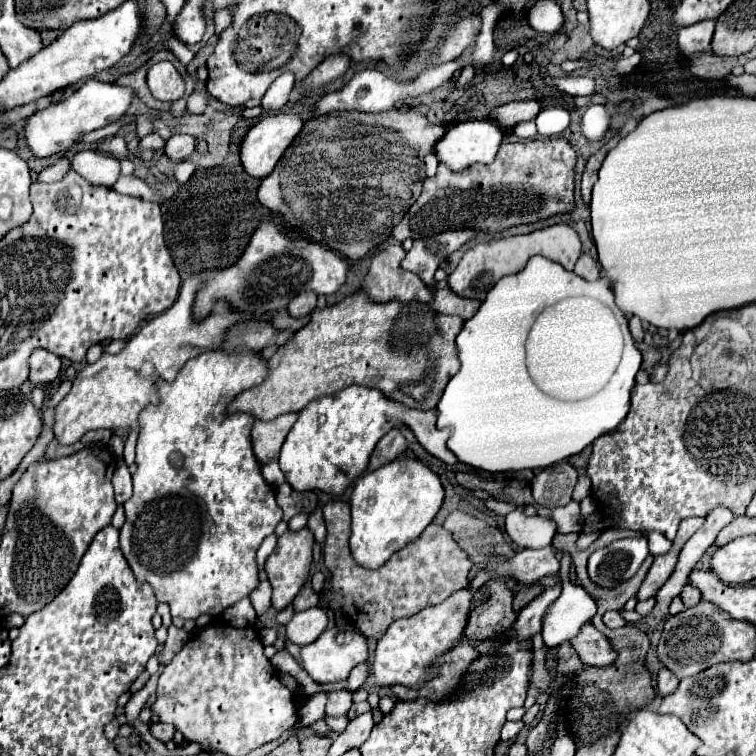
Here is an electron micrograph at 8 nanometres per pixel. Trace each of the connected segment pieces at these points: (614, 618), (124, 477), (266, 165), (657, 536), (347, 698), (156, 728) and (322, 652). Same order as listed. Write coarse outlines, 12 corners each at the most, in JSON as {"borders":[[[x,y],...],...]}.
{"borders":[[[606,611],[602,621],[610,629],[624,627],[618,611]],[[126,463],[112,477],[116,503],[132,495],[132,475]],[[296,113],[262,117],[244,137],[248,175],[272,173],[304,125]],[[648,533],[650,553],[662,555],[672,543],[662,533]],[[346,689],[328,693],[326,715],[346,715],[352,707],[352,693]],[[166,723],[150,725],[150,731],[162,743],[174,737],[174,727]],[[334,625],[300,647],[318,683],[344,681],[368,657],[356,627]]]}

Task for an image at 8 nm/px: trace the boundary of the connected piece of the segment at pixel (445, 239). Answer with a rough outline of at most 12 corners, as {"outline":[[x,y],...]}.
{"outline":[[476,231],[414,241],[402,269],[432,285],[438,265]]}

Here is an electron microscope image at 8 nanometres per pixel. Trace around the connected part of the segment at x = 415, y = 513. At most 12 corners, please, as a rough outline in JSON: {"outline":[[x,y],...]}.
{"outline":[[396,459],[356,479],[350,551],[378,569],[432,523],[436,473]]}

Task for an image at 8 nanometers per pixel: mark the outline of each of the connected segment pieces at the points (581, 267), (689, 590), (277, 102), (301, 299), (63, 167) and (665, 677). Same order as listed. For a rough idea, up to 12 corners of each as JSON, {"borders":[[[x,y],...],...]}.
{"borders":[[[582,253],[574,273],[594,281],[600,277],[600,265]],[[686,583],[680,597],[686,607],[702,599],[702,593],[694,585]],[[290,71],[270,85],[262,97],[266,111],[278,111],[288,101],[296,81]],[[300,293],[288,303],[292,317],[306,317],[316,307],[316,293]],[[60,157],[42,169],[36,181],[58,181],[70,169],[70,161]],[[664,667],[658,673],[660,697],[676,691],[680,681]]]}

